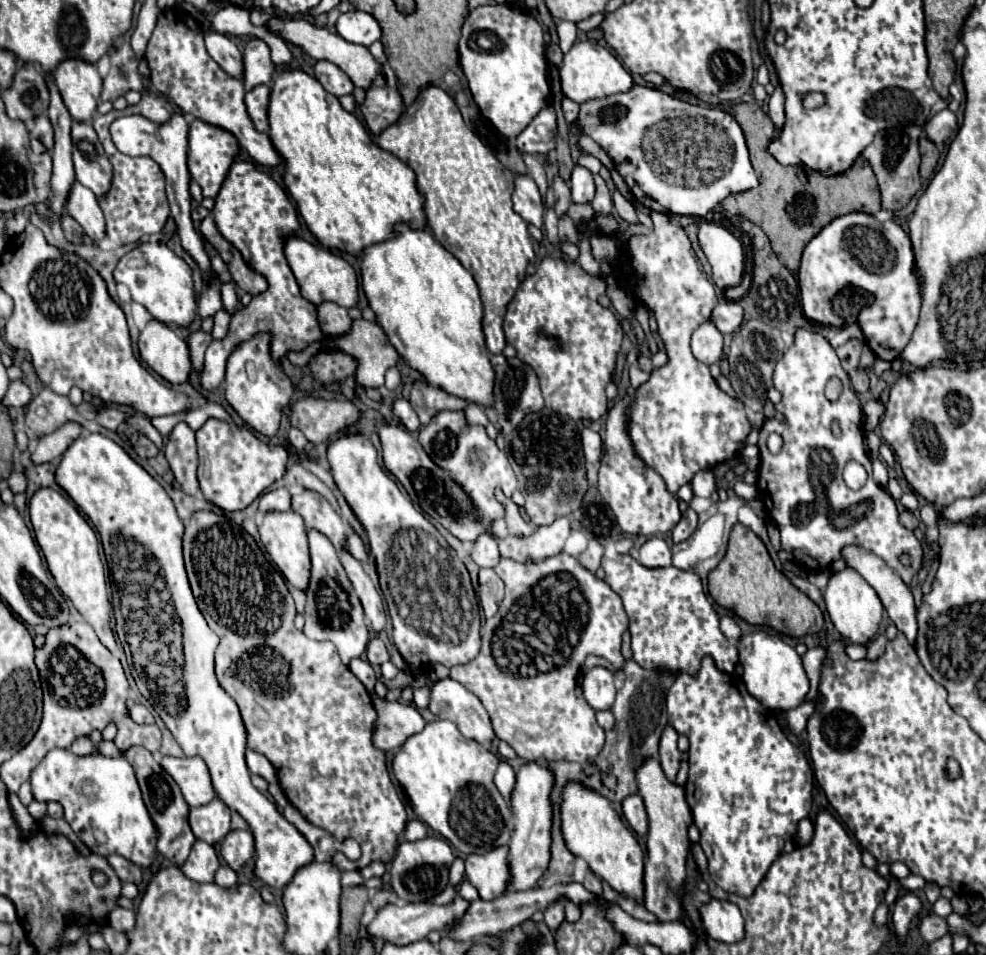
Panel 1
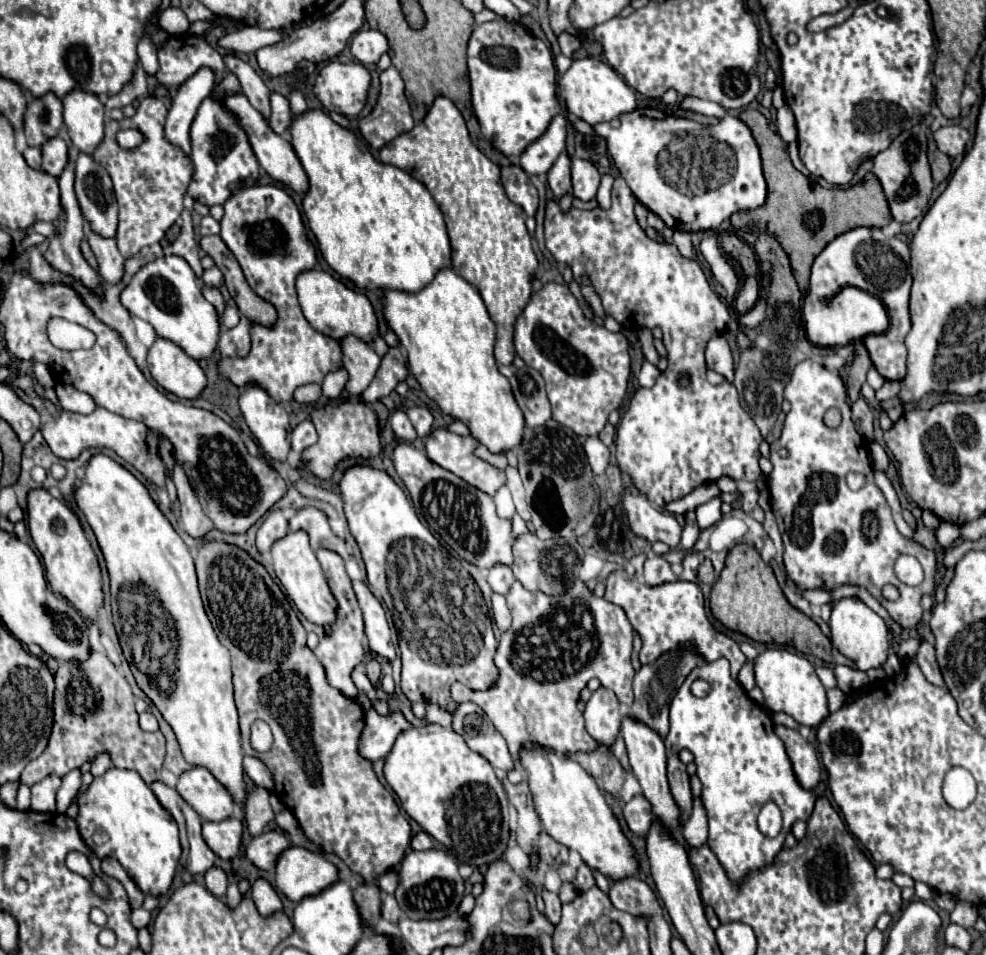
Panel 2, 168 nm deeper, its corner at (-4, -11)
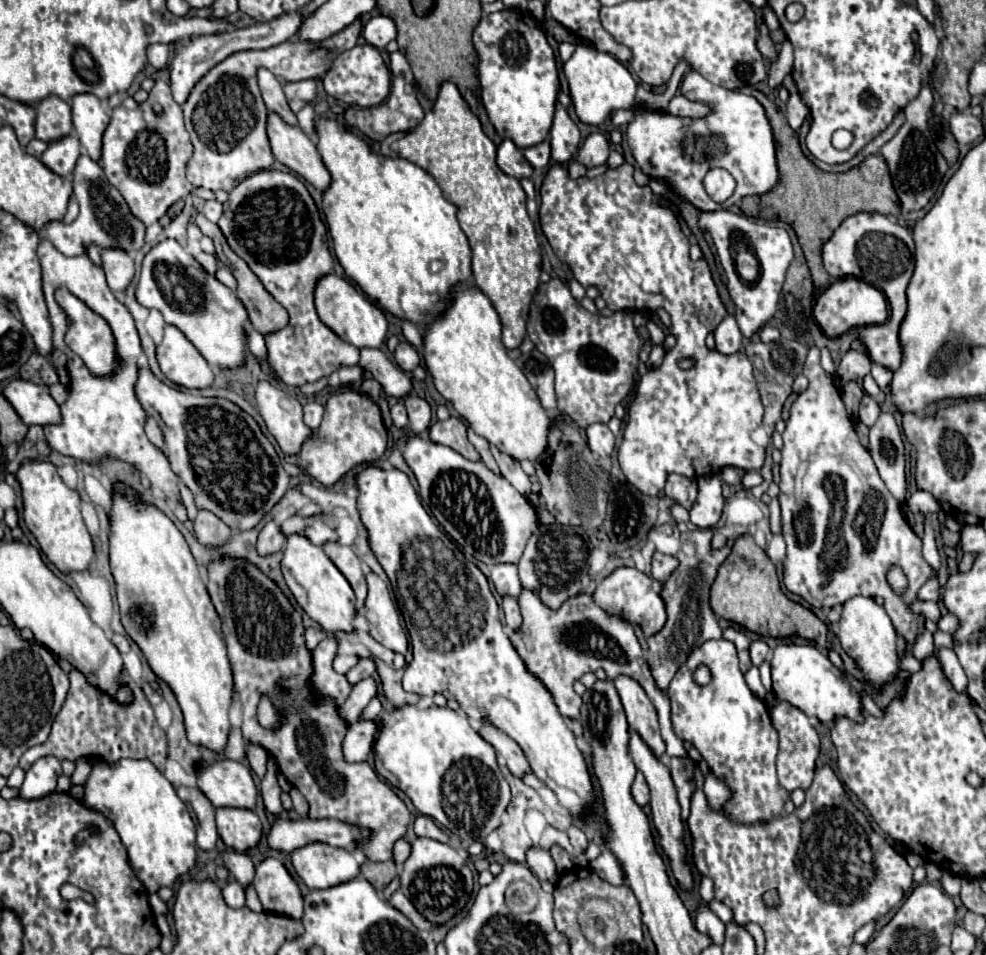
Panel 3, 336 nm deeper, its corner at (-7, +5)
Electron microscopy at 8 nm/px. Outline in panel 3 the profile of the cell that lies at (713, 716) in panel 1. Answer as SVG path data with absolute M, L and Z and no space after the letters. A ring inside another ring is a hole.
M710 640L696 648L688 660L678 668L676 676L672 678L668 686L670 702L672 702L672 726L680 740L692 742L702 758L708 762L710 770L726 780L726 784L732 788L734 796L724 804L724 810L732 816L732 820L750 824L754 820L772 820L782 814L784 802L790 796L788 790L784 790L776 780L776 754L778 754L778 734L770 722L770 712L764 708L764 702L750 692L746 686L744 674L738 668L738 654L734 644L728 640ZM698 666L708 666L712 680L706 686L700 686L694 682L694 670Z

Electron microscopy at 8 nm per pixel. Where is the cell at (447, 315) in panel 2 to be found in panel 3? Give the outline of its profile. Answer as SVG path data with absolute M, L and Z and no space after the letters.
M468 284L454 286L454 302L444 314L440 314L432 324L424 328L424 360L426 368L434 378L436 390L454 404L456 412L472 426L472 430L484 436L490 444L498 446L500 452L512 456L514 460L534 462L542 452L546 452L546 436L550 432L552 420L544 412L538 394L526 380L524 372L508 356L500 340L500 318L492 302L478 290Z

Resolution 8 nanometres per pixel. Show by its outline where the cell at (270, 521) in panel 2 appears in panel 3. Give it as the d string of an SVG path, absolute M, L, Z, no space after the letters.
M268 522L258 536L256 550L260 556L270 556L270 554L280 552L284 548L284 542L286 542L286 538L282 536L280 528L274 522Z

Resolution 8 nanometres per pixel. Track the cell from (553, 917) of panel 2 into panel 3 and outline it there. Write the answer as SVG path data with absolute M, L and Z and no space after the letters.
M528 848L526 852L526 864L528 868L540 878L540 880L552 880L556 882L558 880L558 872L556 872L556 866L554 866L554 860L550 858L550 852L544 850L544 848Z

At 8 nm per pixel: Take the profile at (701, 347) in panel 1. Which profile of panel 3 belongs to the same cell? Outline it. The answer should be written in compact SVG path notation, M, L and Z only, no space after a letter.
M730 314L718 324L718 328L714 330L714 336L716 336L716 350L722 354L736 354L742 346L740 328L738 328L734 316L730 316Z

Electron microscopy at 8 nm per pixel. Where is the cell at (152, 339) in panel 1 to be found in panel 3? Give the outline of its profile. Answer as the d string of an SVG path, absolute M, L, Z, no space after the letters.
M172 324L164 328L164 340L156 348L160 370L168 380L184 388L208 388L214 374L194 344Z

